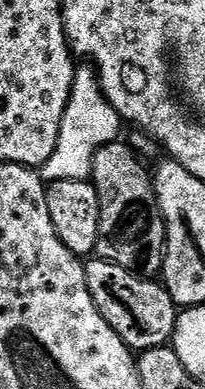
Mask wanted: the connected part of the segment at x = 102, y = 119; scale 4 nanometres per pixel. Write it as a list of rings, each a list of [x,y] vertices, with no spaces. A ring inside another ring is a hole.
[[[88,64],[77,65],[76,79],[66,104],[66,112],[62,116],[62,128],[58,132],[58,148],[54,148],[54,156],[50,156],[50,160],[39,167],[40,177],[45,183],[58,180],[89,181],[96,163],[96,153],[121,137],[120,126],[120,114],[106,100],[97,71]]]

